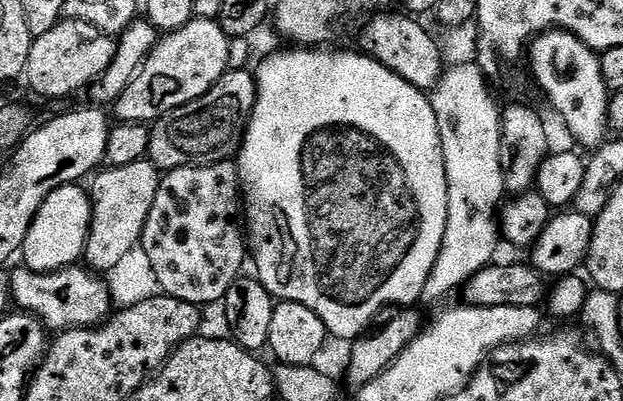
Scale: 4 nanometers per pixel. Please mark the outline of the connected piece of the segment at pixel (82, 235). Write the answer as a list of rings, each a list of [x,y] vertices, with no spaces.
[[[80,184],[64,185],[47,195],[27,231],[23,246],[24,268],[37,273],[50,273],[56,269],[68,269],[82,260],[93,218],[93,202],[90,194],[86,190],[84,193],[81,188]]]

